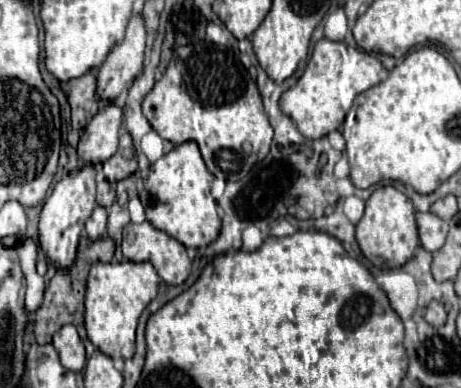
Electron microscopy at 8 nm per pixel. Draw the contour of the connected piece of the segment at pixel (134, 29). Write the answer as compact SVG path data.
M133 17L127 27L125 41L107 55L97 73L97 97L105 103L115 103L127 81L135 79L143 69L145 27L141 17Z

